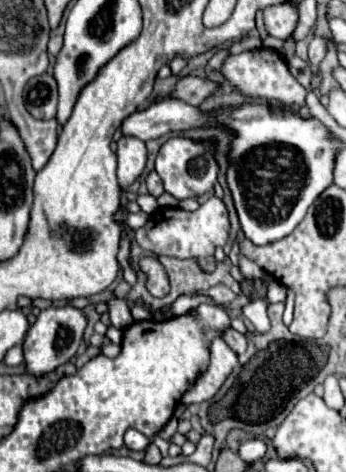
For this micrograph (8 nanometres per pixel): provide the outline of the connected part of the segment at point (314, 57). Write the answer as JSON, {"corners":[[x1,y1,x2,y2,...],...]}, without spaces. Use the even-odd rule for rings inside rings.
{"corners":[[314,36,308,44,308,60,310,64,320,64,328,52,328,44,330,40,324,36]]}

